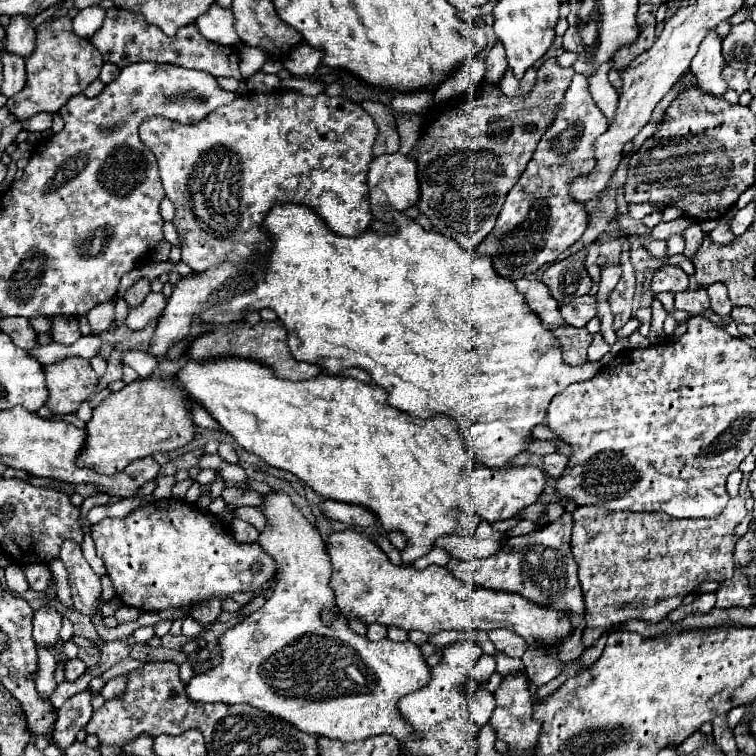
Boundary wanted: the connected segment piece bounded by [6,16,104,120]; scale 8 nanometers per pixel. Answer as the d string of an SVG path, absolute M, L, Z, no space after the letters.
M58 16L48 18L36 28L36 48L34 54L26 56L26 86L12 98L8 98L6 108L16 118L28 120L38 112L58 112L68 98L80 94L90 82L94 82L102 68L102 56L94 50L92 42L80 38L72 32L72 18Z

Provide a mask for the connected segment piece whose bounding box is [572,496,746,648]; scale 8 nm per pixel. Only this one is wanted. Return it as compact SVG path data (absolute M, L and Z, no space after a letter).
M730 498L722 514L716 518L670 518L668 514L638 514L638 512L612 512L600 506L578 506L574 510L572 528L572 554L580 566L580 586L586 602L586 634L584 646L594 642L610 626L628 619L660 622L668 612L680 606L682 598L690 594L704 580L728 580L734 574L734 528L746 516L744 498Z

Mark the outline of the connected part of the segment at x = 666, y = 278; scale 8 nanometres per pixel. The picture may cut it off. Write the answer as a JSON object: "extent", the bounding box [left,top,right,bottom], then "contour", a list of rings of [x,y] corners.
{"extent":[652,266,688,292],"contour":[[[662,266],[652,276],[652,292],[680,292],[688,288],[688,274],[678,266]]]}

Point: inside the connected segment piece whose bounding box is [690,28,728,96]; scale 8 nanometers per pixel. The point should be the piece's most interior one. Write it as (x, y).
(707, 64)

